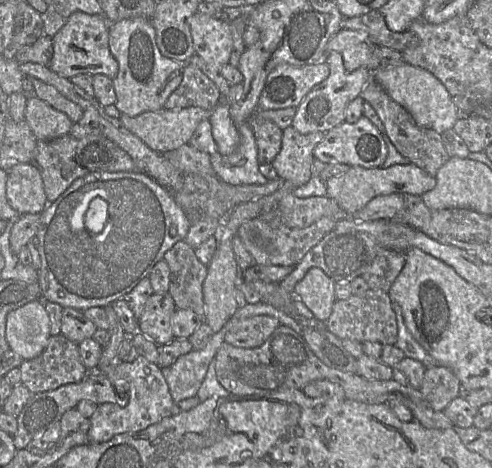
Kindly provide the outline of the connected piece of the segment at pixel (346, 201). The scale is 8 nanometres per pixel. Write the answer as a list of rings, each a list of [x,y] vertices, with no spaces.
[[[413,163],[396,164],[389,168],[363,168],[351,166],[347,172],[331,177],[326,182],[327,196],[348,214],[353,215],[361,210],[369,201],[377,196],[390,194],[409,194],[422,196],[436,186],[436,178],[429,175]]]

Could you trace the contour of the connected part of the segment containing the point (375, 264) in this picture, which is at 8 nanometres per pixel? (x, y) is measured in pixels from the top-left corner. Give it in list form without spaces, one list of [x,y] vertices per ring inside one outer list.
[[[380,249],[368,269],[361,275],[370,289],[389,292],[406,262],[406,253]]]

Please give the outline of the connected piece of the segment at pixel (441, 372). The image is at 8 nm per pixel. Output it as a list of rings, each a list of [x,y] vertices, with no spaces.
[[[430,366],[425,370],[419,392],[432,409],[443,411],[460,390],[461,383],[449,368]]]

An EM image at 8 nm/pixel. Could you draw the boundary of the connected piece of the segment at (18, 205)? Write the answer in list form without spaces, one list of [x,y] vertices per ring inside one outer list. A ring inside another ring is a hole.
[[[21,163],[7,171],[6,198],[20,215],[41,214],[46,209],[46,194],[38,169]]]

